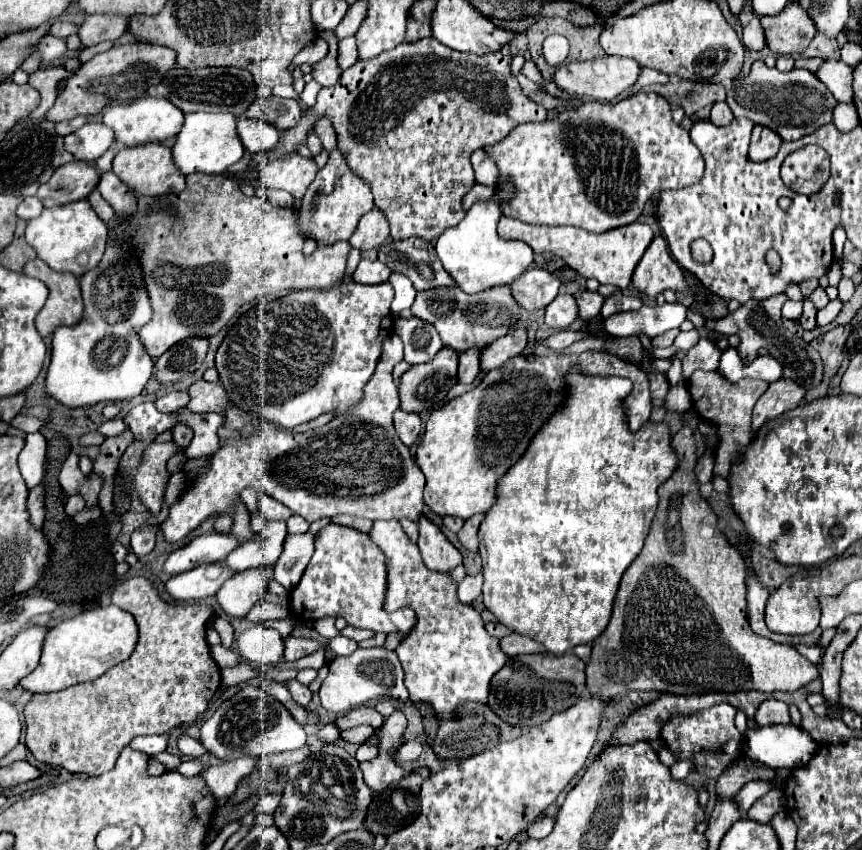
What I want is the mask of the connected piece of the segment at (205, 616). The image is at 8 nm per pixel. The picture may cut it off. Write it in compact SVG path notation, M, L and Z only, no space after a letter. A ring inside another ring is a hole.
M129 578L127 582L119 584L113 592L113 604L135 616L135 622L139 626L139 642L135 652L97 680L59 690L55 694L33 694L33 698L25 706L25 744L29 752L39 762L65 768L73 774L83 772L89 776L99 776L115 766L119 752L135 736L163 734L171 728L193 724L207 710L209 700L221 686L221 670L211 658L209 644L205 640L205 628L213 616L211 606L197 602L167 604L161 600L153 582L145 578Z

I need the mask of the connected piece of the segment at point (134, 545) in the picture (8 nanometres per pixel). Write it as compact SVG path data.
M147 526L141 530L135 530L131 536L131 550L137 556L145 556L155 548L155 526Z

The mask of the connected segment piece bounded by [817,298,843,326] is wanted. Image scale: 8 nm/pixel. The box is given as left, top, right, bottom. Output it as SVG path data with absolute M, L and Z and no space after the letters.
M837 298L837 300L831 300L825 308L819 310L819 314L817 314L817 324L819 324L819 326L825 326L825 324L833 322L833 320L837 318L837 314L841 312L841 308L843 308L843 302L841 302L839 298Z

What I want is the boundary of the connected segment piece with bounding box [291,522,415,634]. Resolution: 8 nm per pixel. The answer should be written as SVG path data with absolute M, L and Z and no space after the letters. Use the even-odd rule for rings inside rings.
M327 524L315 536L315 552L307 564L301 582L291 592L291 612L299 620L315 622L325 616L343 616L347 624L369 628L373 632L411 632L415 626L415 612L401 608L393 614L383 610L387 588L387 566L383 552L371 538L355 528L341 524Z

